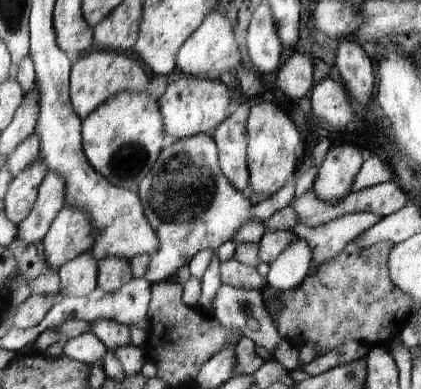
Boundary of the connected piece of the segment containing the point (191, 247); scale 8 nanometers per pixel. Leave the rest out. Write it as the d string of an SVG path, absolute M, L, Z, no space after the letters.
M207 134L176 140L173 145L163 150L152 172L140 182L139 188L136 189L135 193L140 198L143 214L149 226L156 231L160 241L160 249L150 256L150 265L144 276L149 284L168 281L200 251L207 249L216 251L223 243L232 241L239 227L248 221L257 219L257 221L266 223L281 212L281 209L291 206L295 200L294 186L296 180L302 175L301 172L298 172L296 177L293 177L289 184L285 184L274 196L269 196L265 201L252 205L250 199L245 198L242 191L237 190L225 178L221 172L218 157L219 147L216 146L215 139Z

